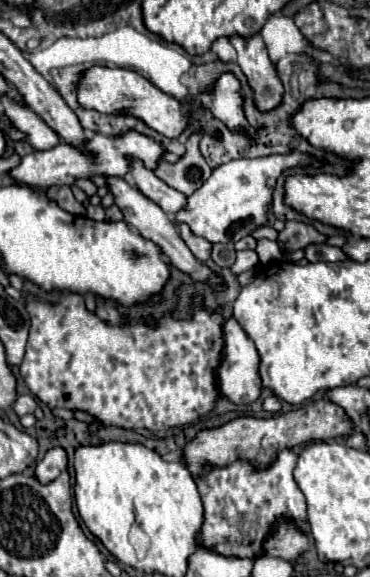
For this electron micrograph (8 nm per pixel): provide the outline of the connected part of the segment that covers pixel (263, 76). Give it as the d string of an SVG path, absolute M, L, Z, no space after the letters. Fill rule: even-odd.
M260 34L252 38L232 36L232 46L238 52L238 66L248 78L248 84L254 94L254 104L260 112L270 112L282 104L282 82L276 74L274 64L268 58L264 40Z

